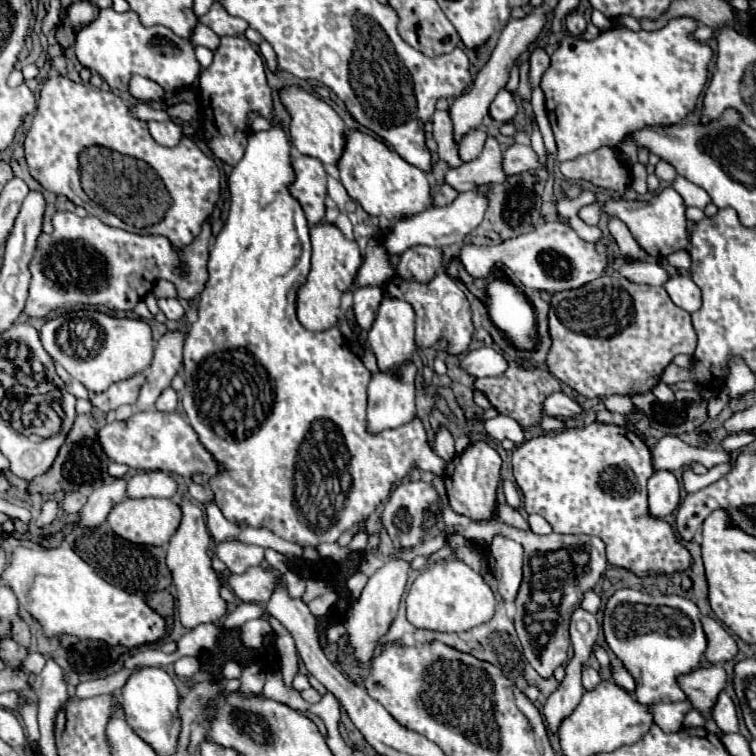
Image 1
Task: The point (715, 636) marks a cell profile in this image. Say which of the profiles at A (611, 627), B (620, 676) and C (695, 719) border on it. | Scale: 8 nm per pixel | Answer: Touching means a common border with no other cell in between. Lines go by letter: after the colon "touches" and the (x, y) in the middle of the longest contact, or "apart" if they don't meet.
A: touches (706, 637)
B: apart
C: apart

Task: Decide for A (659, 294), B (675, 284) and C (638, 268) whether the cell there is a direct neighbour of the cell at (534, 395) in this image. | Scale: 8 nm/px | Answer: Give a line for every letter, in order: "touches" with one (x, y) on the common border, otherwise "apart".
A: touches (553, 375)
B: apart
C: apart

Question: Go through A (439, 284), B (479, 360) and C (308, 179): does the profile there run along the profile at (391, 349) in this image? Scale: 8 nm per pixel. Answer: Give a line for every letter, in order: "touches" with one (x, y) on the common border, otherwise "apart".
A: touches (412, 308)
B: apart
C: apart

